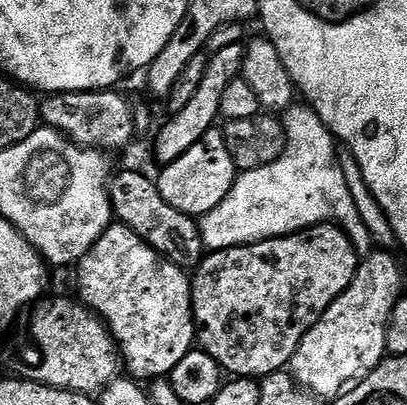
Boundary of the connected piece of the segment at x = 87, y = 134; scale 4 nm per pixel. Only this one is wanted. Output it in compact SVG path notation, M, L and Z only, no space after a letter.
M104 89L102 91L61 91L51 93L42 100L39 117L46 126L52 127L54 131L59 131L78 147L94 147L97 151L112 153L119 151L122 147L127 147L131 143L131 138L136 138L135 129L135 107L123 95L118 95L118 90Z

